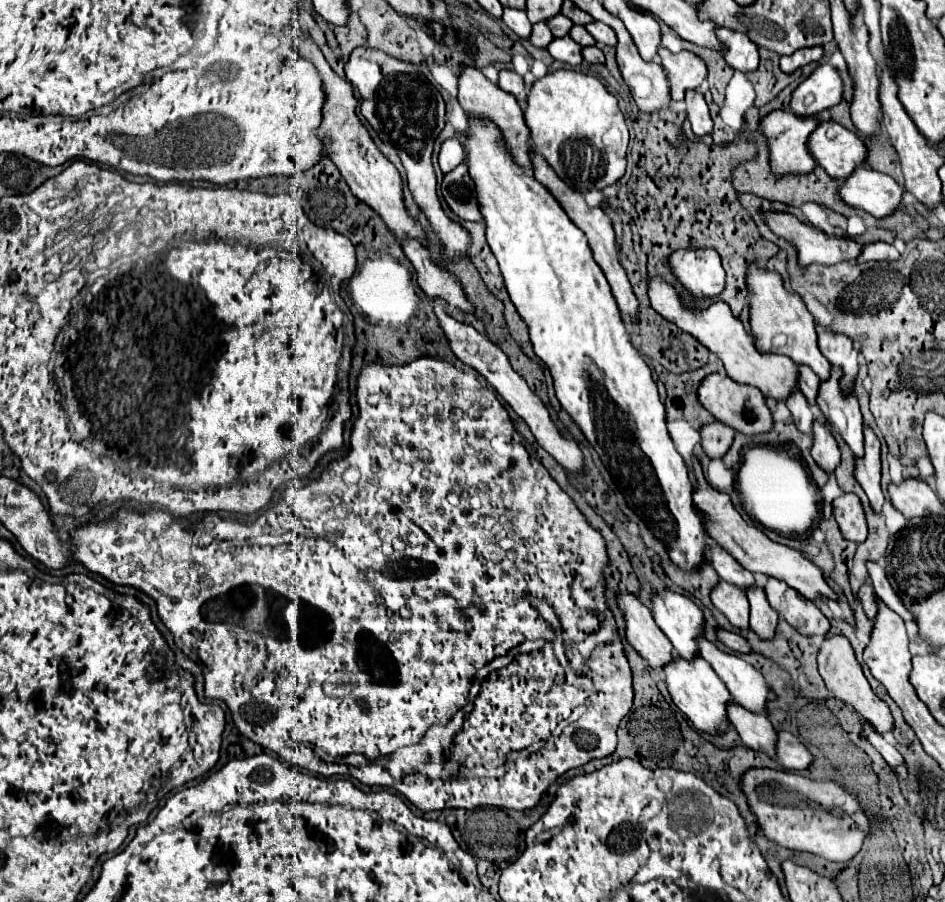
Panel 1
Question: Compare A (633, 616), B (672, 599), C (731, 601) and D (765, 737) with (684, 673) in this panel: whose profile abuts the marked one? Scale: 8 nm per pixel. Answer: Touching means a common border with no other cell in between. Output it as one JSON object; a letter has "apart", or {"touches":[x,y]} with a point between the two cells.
{"A":{"touches":[666,663]},"B":{"touches":[685,657]},"C":"apart","D":{"touches":[726,711]}}

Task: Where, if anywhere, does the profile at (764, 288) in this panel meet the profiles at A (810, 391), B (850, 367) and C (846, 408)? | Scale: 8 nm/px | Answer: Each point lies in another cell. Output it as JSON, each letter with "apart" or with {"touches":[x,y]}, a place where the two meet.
{"A":{"touches":[812,370]},"B":{"touches":[819,348]},"C":{"touches":[828,377]}}

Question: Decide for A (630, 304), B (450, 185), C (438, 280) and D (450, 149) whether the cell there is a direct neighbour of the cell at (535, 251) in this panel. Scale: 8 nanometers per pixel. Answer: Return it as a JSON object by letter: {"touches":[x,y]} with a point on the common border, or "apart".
{"A":{"touches":[588,246]},"B":{"touches":[475,189]},"C":"apart","D":{"touches":[464,150]}}

